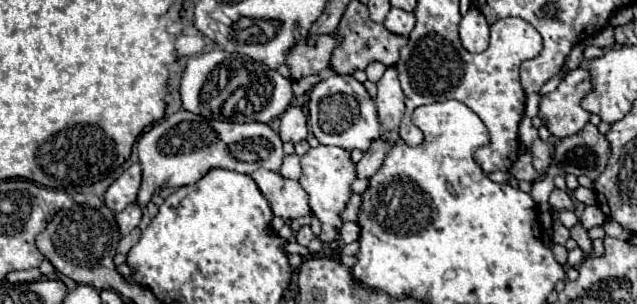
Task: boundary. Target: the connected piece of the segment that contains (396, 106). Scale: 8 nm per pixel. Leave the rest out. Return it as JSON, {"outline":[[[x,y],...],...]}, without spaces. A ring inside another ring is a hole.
{"outline":[[[387,67],[383,77],[377,81],[377,99],[375,99],[375,105],[377,105],[377,113],[379,113],[379,121],[383,125],[385,131],[393,131],[393,129],[399,129],[399,123],[401,123],[401,117],[405,113],[405,95],[401,91],[401,85],[399,85],[399,75],[397,75],[397,69],[395,67]]]}

